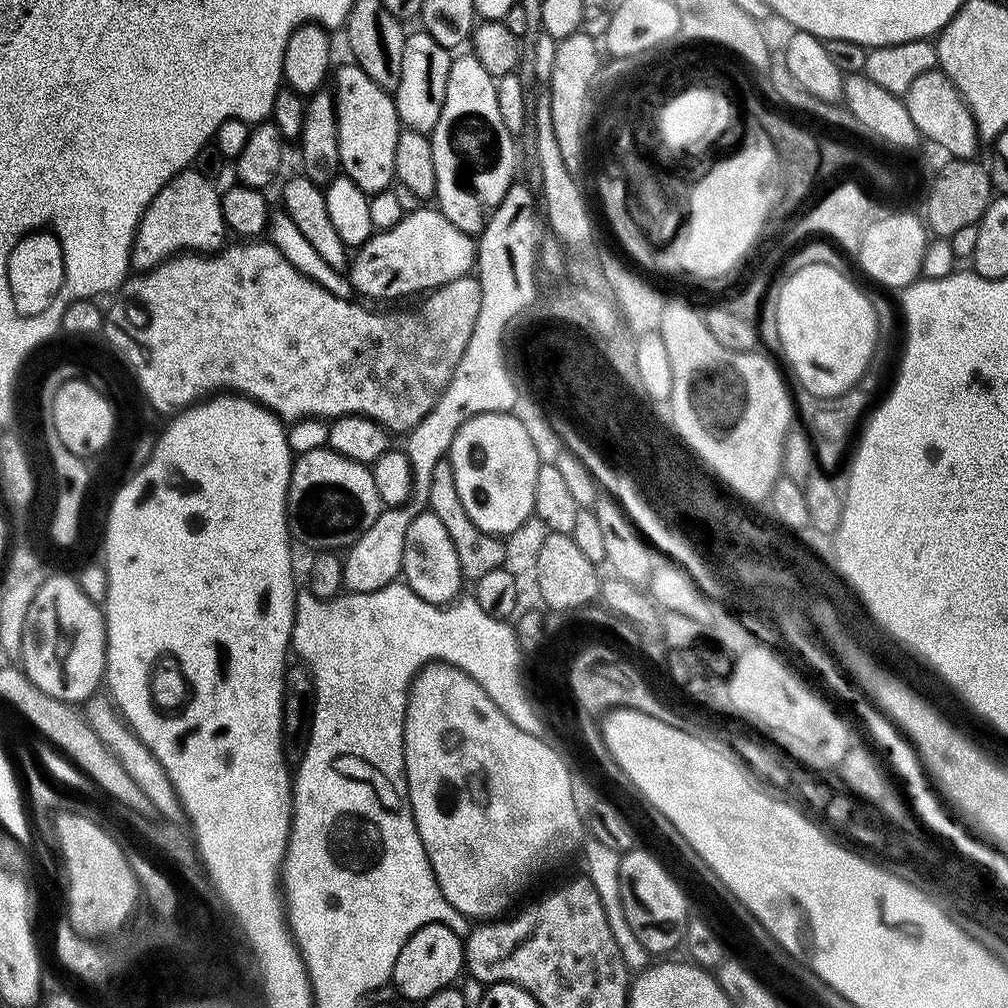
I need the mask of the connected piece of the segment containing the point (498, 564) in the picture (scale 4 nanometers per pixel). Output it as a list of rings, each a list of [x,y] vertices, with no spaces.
[[[447,457],[434,466],[433,481],[430,482],[428,508],[442,522],[442,526],[446,527],[446,532],[454,542],[454,554],[458,554],[458,566],[465,581],[478,581],[489,574],[490,570],[504,567],[505,541],[501,537],[478,530],[478,526],[474,526],[474,522],[470,522],[469,515],[466,514],[461,499],[458,498],[457,487],[454,486],[452,464]]]

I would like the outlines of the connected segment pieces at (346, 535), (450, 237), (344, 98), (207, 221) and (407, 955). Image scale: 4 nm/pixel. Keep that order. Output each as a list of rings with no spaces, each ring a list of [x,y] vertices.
[[[325,446],[318,450],[301,452],[293,459],[288,483],[288,530],[293,541],[301,540],[311,550],[347,550],[370,526],[376,524],[382,505],[378,486],[374,486],[371,471]]]
[[[422,206],[419,210],[405,213],[403,219],[393,227],[373,233],[373,236],[355,251],[348,267],[349,284],[355,293],[369,296],[372,300],[396,300],[418,290],[428,292],[469,275],[477,261],[477,247],[473,237],[458,230],[449,219],[432,206]]]
[[[355,62],[347,63],[334,72],[339,171],[349,176],[358,190],[369,194],[386,192],[396,180],[394,154],[398,154],[398,138],[402,131],[400,115],[396,112],[395,99],[385,88],[378,86],[378,82]]]
[[[185,170],[179,176],[173,176],[140,216],[136,237],[132,239],[131,267],[147,270],[177,254],[211,254],[225,247],[221,193],[218,188],[216,192],[216,186],[194,170]]]
[[[427,924],[414,930],[414,934],[410,934],[406,946],[402,946],[402,950],[398,950],[398,958],[394,962],[390,981],[399,990],[405,1001],[422,1002],[426,998],[430,998],[430,994],[443,988],[453,987],[461,979],[466,965],[464,963],[465,937],[460,935],[461,933],[457,929],[445,924]]]

